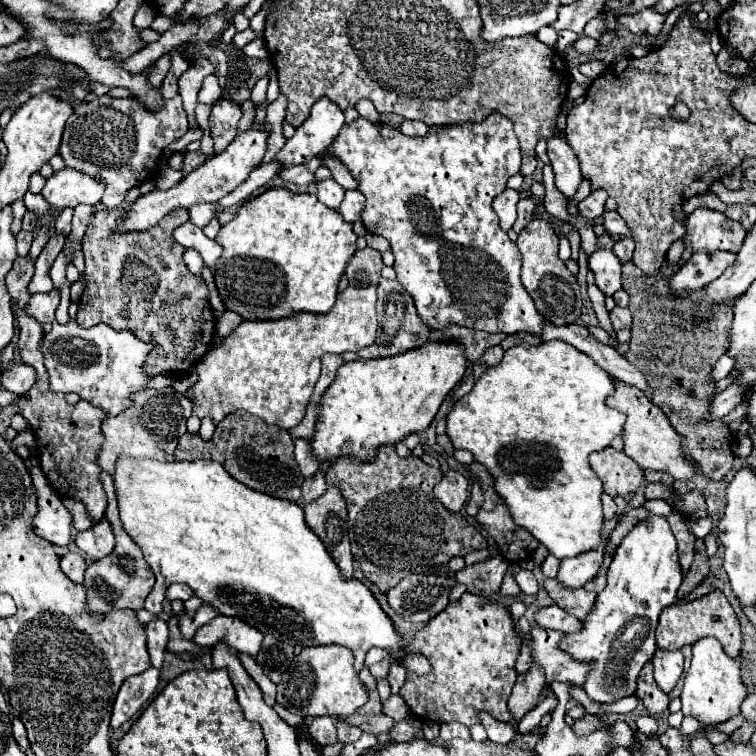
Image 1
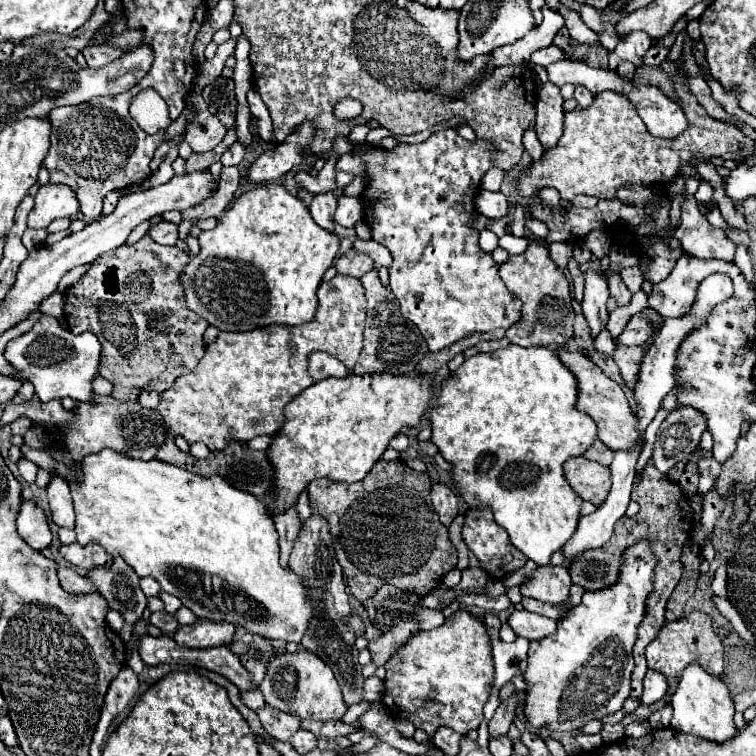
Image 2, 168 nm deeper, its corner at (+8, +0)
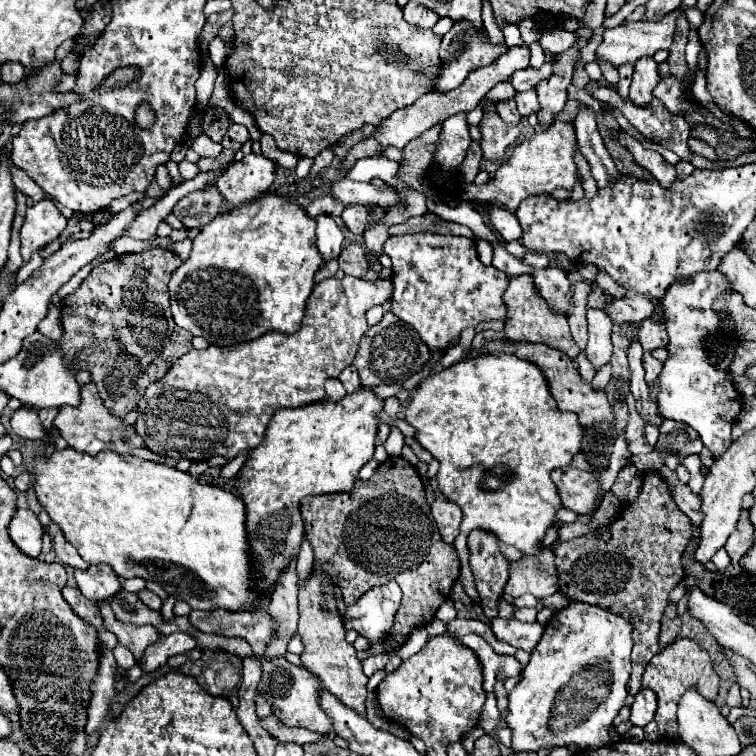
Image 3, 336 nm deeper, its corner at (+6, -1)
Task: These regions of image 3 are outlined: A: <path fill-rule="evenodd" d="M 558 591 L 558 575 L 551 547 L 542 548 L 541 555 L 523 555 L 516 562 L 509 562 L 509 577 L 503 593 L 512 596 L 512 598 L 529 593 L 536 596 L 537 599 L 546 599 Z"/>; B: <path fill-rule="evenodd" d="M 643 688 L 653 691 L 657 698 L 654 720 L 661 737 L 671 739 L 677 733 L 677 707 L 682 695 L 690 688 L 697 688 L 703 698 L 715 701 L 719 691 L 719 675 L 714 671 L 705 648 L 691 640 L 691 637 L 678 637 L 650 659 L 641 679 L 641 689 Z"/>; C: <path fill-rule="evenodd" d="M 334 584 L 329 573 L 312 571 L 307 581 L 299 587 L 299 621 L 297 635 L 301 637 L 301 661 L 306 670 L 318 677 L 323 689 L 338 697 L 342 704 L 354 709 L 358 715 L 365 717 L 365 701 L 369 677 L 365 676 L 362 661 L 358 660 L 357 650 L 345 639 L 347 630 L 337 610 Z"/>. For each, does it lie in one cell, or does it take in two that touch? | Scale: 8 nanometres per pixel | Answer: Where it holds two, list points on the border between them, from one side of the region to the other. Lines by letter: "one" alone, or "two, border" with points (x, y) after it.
A: one
B: one
C: one

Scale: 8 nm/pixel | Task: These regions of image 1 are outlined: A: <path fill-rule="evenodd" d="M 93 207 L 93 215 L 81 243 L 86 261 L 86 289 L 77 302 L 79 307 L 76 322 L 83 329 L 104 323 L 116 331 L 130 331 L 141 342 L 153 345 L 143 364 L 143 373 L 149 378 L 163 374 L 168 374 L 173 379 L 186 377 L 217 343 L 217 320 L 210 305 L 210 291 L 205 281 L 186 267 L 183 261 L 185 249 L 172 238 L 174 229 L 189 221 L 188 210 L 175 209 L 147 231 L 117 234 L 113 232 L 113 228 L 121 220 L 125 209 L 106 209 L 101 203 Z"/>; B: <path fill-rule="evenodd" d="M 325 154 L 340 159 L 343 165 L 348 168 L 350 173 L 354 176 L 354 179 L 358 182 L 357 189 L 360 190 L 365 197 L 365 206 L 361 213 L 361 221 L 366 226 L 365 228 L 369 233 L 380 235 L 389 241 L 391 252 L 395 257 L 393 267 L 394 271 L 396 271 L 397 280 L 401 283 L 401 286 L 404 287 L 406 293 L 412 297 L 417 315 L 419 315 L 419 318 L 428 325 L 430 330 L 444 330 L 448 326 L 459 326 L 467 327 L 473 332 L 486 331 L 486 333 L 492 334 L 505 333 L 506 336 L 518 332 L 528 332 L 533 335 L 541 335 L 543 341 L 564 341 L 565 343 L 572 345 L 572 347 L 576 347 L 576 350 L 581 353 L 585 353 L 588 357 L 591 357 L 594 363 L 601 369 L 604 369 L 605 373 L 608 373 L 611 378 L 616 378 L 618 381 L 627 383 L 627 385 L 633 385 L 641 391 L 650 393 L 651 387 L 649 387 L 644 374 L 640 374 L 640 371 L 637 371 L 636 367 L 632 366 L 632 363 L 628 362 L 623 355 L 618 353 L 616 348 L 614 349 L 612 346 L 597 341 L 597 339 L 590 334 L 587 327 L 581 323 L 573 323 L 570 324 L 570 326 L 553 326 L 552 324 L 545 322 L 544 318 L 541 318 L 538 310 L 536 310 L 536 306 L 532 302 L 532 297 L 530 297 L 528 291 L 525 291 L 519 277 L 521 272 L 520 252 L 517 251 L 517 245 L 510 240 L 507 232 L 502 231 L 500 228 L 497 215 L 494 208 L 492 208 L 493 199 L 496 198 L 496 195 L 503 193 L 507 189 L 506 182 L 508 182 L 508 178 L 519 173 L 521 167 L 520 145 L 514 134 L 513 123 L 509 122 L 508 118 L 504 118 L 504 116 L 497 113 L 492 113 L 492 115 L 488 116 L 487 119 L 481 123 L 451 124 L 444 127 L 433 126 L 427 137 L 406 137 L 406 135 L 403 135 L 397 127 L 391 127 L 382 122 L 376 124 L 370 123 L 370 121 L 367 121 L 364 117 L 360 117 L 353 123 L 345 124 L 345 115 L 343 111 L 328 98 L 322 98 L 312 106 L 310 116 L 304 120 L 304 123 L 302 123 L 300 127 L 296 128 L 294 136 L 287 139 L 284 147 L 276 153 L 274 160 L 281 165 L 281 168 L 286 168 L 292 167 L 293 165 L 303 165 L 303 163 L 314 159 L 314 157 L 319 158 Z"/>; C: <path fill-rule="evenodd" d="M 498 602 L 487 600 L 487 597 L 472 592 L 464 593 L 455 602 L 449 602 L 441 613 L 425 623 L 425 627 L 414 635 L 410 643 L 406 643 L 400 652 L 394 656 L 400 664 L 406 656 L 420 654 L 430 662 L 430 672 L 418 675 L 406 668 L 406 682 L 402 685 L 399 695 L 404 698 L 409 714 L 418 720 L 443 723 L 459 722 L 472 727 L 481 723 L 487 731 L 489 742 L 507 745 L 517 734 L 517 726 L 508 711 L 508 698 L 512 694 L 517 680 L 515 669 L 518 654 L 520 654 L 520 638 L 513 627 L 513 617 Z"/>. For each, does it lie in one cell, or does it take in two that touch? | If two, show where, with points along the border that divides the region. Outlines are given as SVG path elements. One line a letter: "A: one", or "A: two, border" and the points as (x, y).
A: one
B: two, border (345, 124), (325, 151), (326, 153)
C: two, border (512, 721), (502, 721), (483, 712), (478, 717), (479, 722)

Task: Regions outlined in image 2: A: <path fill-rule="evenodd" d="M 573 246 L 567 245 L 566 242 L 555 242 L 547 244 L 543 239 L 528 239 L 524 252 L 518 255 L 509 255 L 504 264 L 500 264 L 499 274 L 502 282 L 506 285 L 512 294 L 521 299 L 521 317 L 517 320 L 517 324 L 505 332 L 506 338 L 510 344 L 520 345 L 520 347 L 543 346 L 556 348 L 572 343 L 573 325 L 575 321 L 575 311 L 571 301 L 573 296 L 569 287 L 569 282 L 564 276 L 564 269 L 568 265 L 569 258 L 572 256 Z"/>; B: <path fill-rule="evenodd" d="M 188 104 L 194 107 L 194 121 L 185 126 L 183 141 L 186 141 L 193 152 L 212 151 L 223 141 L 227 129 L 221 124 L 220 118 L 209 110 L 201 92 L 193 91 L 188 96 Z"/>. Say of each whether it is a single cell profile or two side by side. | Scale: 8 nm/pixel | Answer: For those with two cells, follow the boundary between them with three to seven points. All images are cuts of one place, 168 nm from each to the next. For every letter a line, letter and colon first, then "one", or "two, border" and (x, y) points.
A: two, border (547, 244), (546, 248), (549, 258), (562, 271)
B: one

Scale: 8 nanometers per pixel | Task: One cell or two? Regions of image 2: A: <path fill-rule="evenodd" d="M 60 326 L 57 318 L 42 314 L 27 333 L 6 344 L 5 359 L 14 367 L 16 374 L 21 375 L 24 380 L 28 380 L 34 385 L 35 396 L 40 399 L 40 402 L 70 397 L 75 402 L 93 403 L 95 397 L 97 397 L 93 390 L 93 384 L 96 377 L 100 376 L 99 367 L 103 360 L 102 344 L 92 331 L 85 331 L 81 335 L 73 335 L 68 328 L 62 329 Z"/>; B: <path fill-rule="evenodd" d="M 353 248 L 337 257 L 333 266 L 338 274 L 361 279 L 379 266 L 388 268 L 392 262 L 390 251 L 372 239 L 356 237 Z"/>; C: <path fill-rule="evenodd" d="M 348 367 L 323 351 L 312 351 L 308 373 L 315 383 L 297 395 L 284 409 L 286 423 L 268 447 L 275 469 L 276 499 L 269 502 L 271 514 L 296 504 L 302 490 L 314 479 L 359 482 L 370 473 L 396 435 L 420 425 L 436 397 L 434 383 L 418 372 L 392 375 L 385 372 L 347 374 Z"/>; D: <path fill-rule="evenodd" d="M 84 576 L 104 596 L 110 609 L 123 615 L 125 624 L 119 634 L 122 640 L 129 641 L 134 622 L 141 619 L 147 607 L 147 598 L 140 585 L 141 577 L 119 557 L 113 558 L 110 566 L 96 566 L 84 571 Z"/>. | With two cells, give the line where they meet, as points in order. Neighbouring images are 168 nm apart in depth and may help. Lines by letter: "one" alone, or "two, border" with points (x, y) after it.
A: one
B: two, border (353, 247), (355, 250), (367, 254), (378, 266)
C: two, border (346, 374), (329, 375), (315, 382)
D: one

